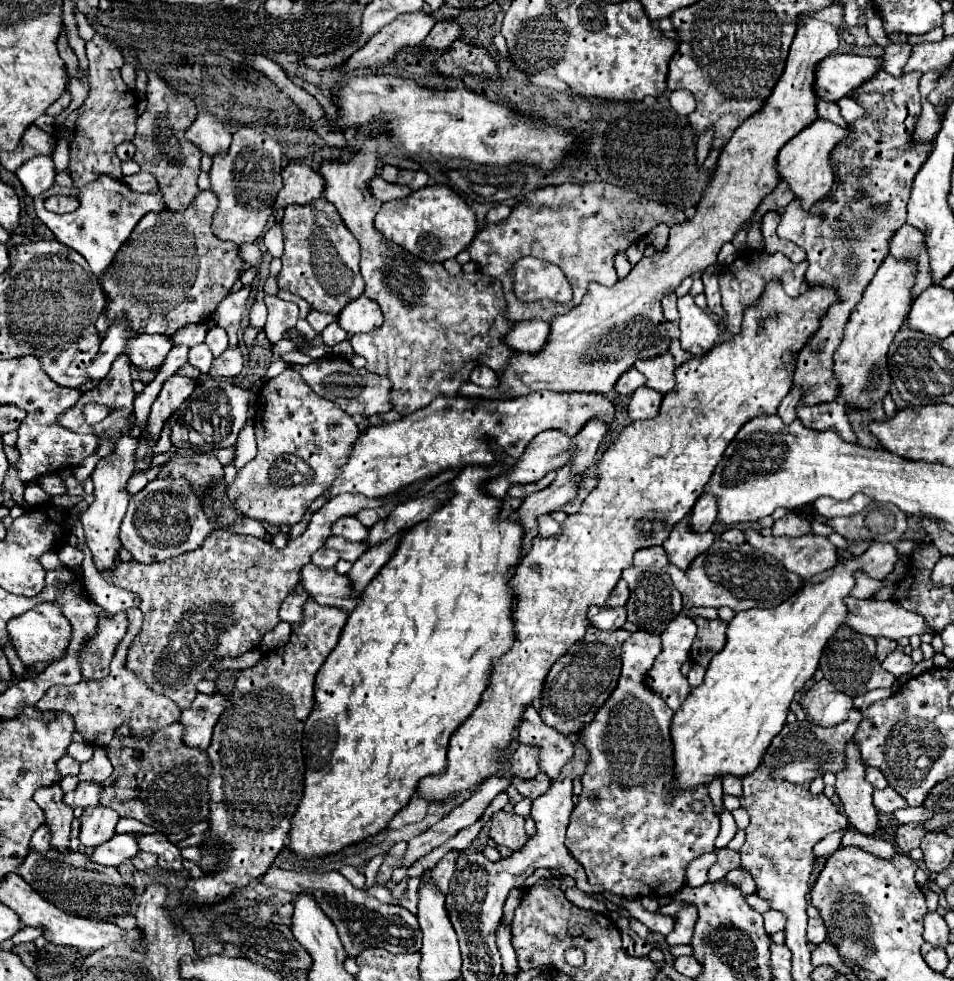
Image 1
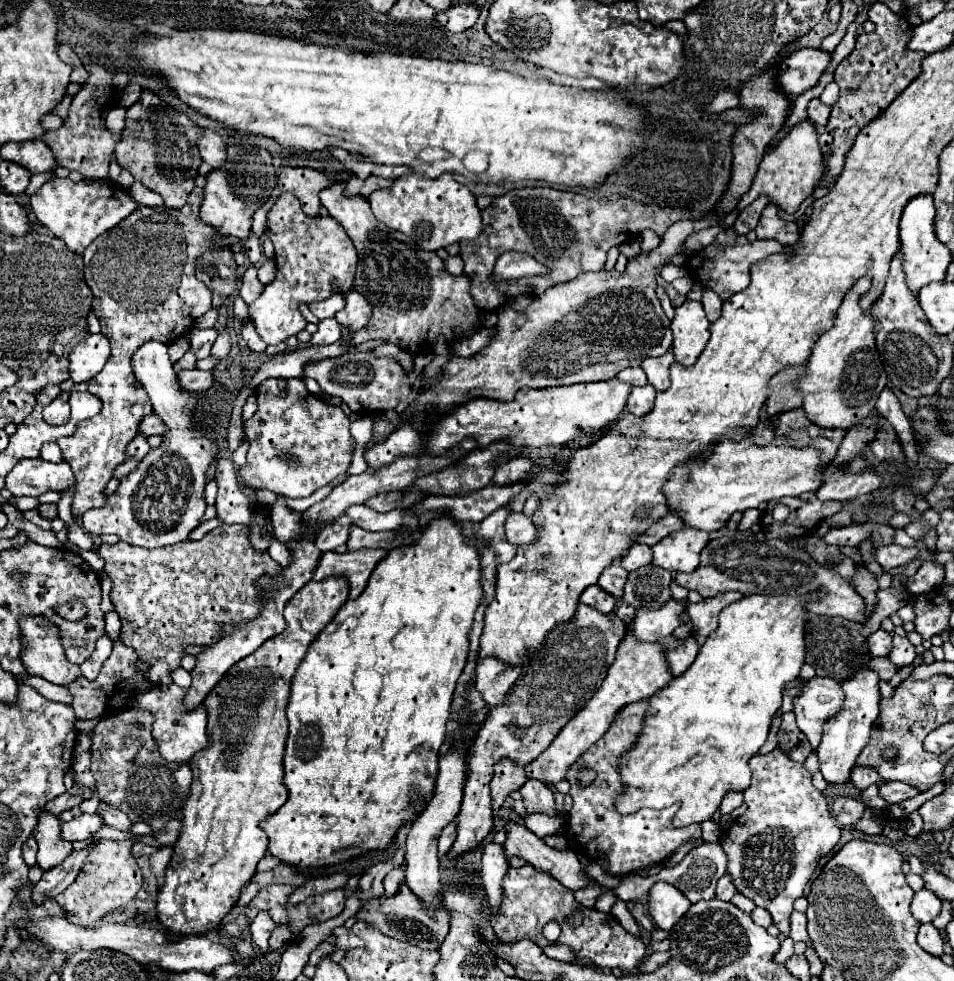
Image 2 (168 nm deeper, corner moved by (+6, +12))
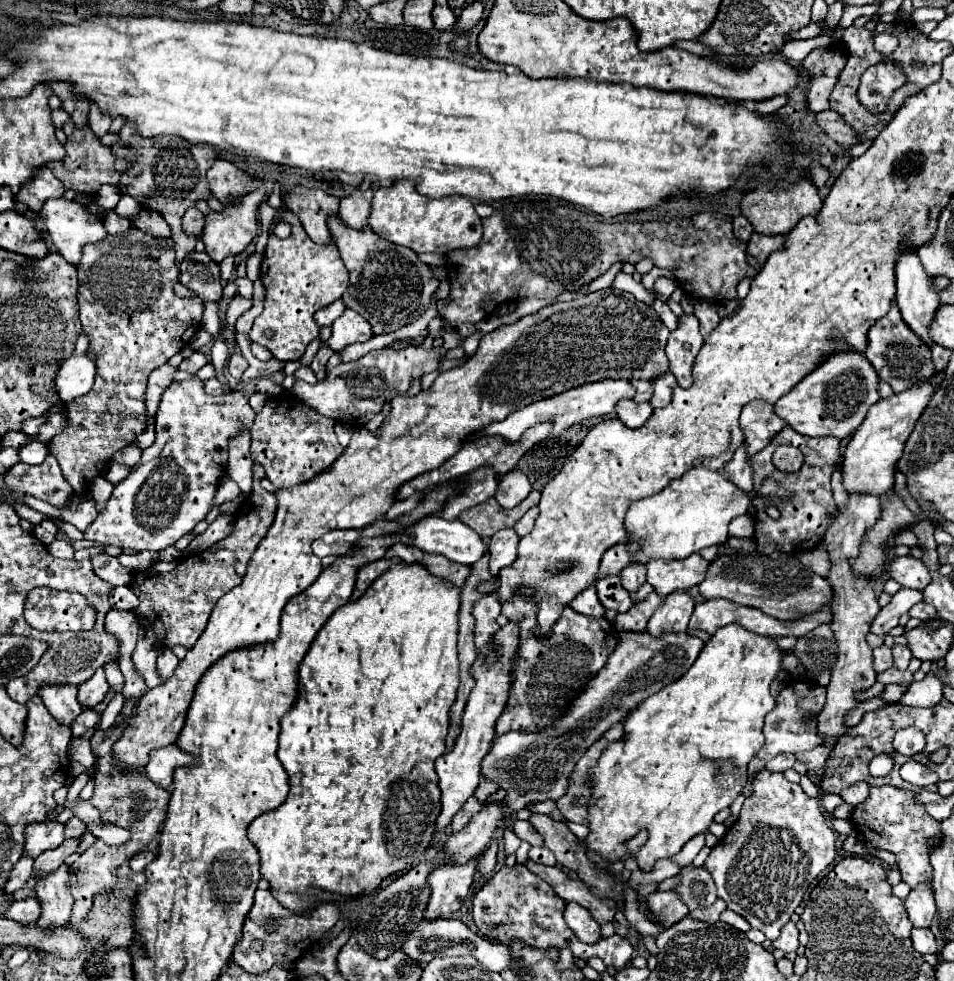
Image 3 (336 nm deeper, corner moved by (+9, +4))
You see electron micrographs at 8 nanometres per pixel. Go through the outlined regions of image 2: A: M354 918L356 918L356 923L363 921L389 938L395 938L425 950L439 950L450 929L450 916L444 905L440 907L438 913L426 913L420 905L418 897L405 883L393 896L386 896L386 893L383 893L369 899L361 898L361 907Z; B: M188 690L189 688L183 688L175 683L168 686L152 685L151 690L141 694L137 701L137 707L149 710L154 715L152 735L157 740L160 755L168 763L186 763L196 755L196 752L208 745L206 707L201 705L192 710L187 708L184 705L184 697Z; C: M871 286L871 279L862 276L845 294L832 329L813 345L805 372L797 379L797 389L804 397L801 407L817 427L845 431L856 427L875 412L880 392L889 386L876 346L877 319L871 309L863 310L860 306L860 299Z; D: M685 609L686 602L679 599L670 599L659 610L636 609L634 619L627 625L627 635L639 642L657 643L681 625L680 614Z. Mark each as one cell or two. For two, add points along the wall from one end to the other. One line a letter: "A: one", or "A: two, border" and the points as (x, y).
A: one
B: one
C: one
D: one

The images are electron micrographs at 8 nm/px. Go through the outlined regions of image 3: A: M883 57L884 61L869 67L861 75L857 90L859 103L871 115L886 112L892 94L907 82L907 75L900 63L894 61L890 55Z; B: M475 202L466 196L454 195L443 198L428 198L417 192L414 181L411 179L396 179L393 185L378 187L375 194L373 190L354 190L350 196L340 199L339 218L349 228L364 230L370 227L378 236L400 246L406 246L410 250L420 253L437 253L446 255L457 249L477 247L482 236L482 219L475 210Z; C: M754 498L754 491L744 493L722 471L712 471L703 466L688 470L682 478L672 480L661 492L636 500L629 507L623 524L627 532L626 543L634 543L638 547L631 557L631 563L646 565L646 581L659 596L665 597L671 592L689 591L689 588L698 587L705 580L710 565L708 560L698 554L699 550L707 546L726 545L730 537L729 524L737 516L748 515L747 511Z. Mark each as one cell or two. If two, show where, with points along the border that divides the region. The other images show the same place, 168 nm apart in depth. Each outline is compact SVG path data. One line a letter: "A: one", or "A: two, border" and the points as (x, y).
A: one
B: two, border (373, 195), (368, 215), (368, 224), (370, 226)
C: two, border (697, 553), (692, 553), (682, 559), (653, 558), (645, 564)

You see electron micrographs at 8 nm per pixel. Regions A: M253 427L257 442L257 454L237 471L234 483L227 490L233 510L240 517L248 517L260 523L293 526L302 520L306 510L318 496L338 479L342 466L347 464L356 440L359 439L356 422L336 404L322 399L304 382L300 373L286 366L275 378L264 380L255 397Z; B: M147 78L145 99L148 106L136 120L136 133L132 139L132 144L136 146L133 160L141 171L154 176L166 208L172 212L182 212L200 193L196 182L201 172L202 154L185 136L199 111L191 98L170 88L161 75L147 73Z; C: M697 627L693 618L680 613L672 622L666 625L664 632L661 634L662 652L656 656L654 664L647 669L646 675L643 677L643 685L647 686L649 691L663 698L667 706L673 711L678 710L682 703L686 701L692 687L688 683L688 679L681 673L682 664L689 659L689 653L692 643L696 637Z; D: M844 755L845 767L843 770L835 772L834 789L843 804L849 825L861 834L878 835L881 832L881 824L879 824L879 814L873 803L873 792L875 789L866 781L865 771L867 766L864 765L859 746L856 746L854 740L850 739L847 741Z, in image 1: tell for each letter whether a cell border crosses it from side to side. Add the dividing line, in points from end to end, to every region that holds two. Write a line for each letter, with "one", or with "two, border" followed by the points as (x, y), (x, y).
A: one
B: one
C: one
D: one

